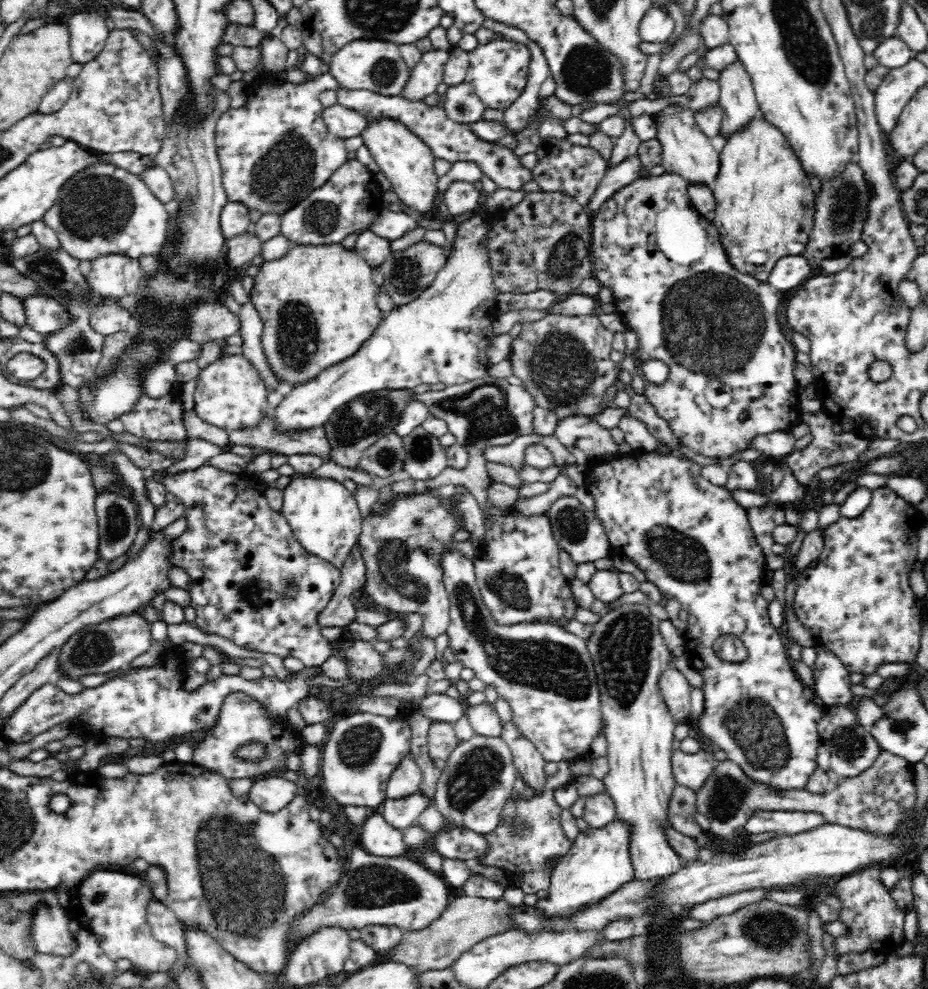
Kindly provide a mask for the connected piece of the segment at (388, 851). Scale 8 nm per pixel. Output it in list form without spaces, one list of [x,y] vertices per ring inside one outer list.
[[[378,812],[372,813],[364,821],[362,840],[362,846],[374,856],[402,857],[408,849],[402,840],[401,831],[390,825]]]

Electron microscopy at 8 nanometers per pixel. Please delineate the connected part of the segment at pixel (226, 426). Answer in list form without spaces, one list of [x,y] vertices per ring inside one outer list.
[[[223,354],[216,362],[206,366],[196,378],[193,394],[193,411],[200,420],[227,431],[255,427],[266,415],[273,415],[274,410],[268,409],[270,392],[265,387],[259,372],[244,355]]]

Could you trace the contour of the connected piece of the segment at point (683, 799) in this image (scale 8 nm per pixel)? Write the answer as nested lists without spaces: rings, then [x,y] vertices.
[[[676,783],[668,802],[668,824],[685,836],[694,839],[701,836],[702,828],[694,821],[697,812],[694,789]]]

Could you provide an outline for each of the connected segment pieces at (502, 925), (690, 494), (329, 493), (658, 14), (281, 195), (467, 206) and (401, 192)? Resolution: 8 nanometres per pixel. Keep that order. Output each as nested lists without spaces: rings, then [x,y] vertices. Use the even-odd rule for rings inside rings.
[[[460,893],[452,897],[448,908],[442,912],[442,916],[434,920],[430,926],[422,930],[405,931],[400,944],[389,952],[388,960],[406,964],[408,968],[414,968],[418,973],[449,968],[473,944],[510,930],[511,924],[507,916],[511,908],[504,900],[496,903],[490,899],[468,897]]]
[[[646,454],[642,458],[624,458],[624,460],[612,459],[612,462],[606,461],[606,464],[594,466],[588,474],[586,486],[590,490],[594,499],[595,515],[605,528],[611,546],[616,551],[619,547],[622,548],[623,554],[630,557],[639,568],[646,572],[647,580],[654,583],[662,595],[667,598],[676,599],[680,602],[681,609],[688,613],[688,631],[684,636],[685,640],[685,655],[688,655],[689,663],[692,668],[702,676],[702,684],[704,690],[704,710],[696,717],[697,726],[700,732],[710,738],[715,746],[720,748],[727,754],[727,758],[734,761],[744,774],[748,775],[756,782],[766,783],[768,786],[776,790],[778,794],[782,794],[784,790],[802,789],[804,782],[808,780],[810,772],[816,766],[816,744],[818,744],[818,720],[823,717],[824,709],[829,706],[848,706],[854,699],[854,695],[850,692],[850,679],[848,679],[849,670],[844,666],[844,663],[828,650],[828,647],[817,648],[817,655],[814,663],[811,666],[813,672],[813,686],[817,689],[817,702],[807,702],[802,694],[804,690],[804,679],[793,669],[789,656],[786,654],[787,645],[785,644],[784,636],[776,631],[770,624],[768,617],[769,603],[762,597],[761,591],[764,586],[765,574],[767,569],[767,558],[764,554],[764,549],[758,545],[758,539],[754,535],[754,529],[750,525],[747,509],[742,507],[738,500],[735,500],[726,486],[716,486],[702,476],[701,467],[698,463],[686,462],[686,459],[674,458],[674,455],[668,455],[666,458],[658,458],[658,455]],[[725,635],[731,635],[740,638],[742,646],[747,649],[746,660],[740,663],[726,661],[720,658],[714,652],[714,644]]]
[[[300,477],[283,490],[283,500],[281,515],[288,521],[295,539],[304,550],[340,570],[362,532],[362,514],[354,495],[332,479]]]
[[[652,6],[640,22],[640,37],[650,44],[666,42],[674,34],[674,19],[664,7]]]
[[[328,72],[328,74],[325,73],[320,76],[316,75],[313,81],[314,82],[310,82],[310,80],[308,80],[308,85],[306,86],[308,88],[308,94],[284,94],[284,96],[280,96],[280,94],[273,91],[266,92],[263,90],[256,94],[250,92],[247,104],[243,108],[228,109],[220,115],[220,118],[215,125],[215,142],[217,145],[217,158],[219,159],[222,171],[222,184],[230,202],[242,203],[248,208],[258,208],[258,210],[263,214],[266,214],[266,212],[274,212],[281,215],[284,212],[291,210],[293,206],[301,203],[311,192],[314,192],[317,188],[324,186],[336,170],[342,167],[350,159],[351,154],[346,148],[346,144],[344,143],[345,140],[330,133],[327,125],[322,119],[324,108],[320,103],[319,96],[322,92],[328,90],[328,88],[336,86],[336,84],[332,84],[332,82],[334,82],[334,78],[332,78]],[[266,93],[268,93],[269,96],[274,96],[274,104],[270,104],[270,106],[266,106],[266,104],[264,104],[266,100],[262,100],[262,98],[266,98]]]
[[[453,180],[446,189],[443,200],[448,207],[448,219],[458,219],[478,210],[482,194],[471,182]]]
[[[380,116],[376,120],[368,121],[368,126],[359,135],[378,168],[390,181],[392,190],[400,197],[405,206],[412,208],[414,212],[432,210],[432,200],[434,200],[439,178],[434,173],[436,158],[424,140],[410,132],[408,126],[398,120],[392,120],[388,116]]]

